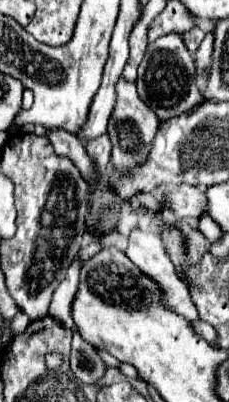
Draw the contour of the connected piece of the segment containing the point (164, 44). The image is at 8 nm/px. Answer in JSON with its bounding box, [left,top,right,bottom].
[137,33,203,121]

